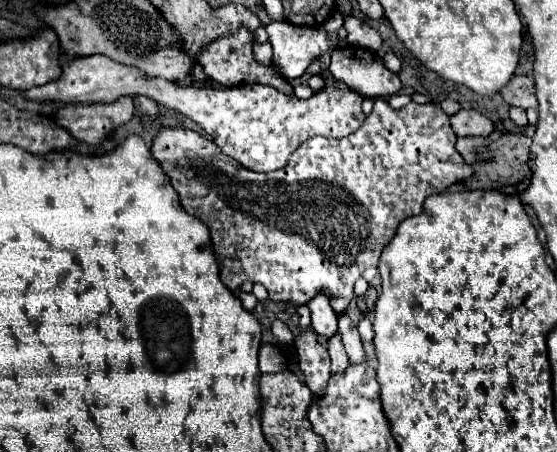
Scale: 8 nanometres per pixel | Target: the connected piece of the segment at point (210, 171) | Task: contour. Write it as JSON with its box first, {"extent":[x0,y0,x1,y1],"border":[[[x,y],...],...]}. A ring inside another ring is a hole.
{"extent":[152,97,472,315],"border":[[[376,97],[372,113],[358,131],[342,139],[310,137],[292,153],[284,169],[272,173],[248,171],[226,157],[210,137],[180,127],[158,129],[152,155],[170,177],[180,205],[208,225],[220,277],[230,291],[238,293],[244,281],[262,283],[272,301],[294,305],[306,305],[314,295],[324,293],[334,313],[342,315],[354,297],[354,281],[364,269],[378,265],[380,253],[400,221],[418,215],[426,197],[472,175],[454,143],[456,133],[438,105],[408,103],[402,109],[392,109],[386,99]]]}

